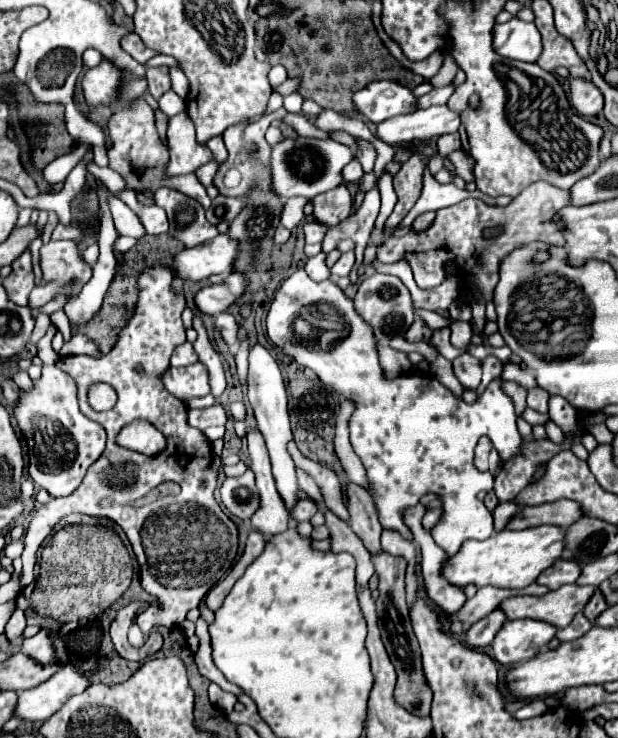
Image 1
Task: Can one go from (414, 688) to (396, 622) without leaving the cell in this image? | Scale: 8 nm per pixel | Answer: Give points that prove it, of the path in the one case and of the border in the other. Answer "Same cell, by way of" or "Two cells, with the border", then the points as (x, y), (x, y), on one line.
Same cell, by way of (409, 654)

